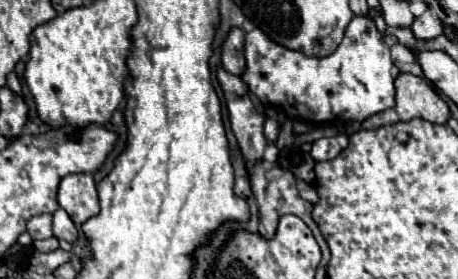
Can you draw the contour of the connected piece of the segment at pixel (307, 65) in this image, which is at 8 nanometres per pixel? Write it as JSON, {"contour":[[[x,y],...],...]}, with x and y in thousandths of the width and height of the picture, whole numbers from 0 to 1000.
{"contour":[[[775,57],[753,108],[740,172],[710,208],[675,208],[592,151],[566,100],[535,122],[539,251],[526,272],[544,323],[579,373],[618,401],[631,430],[666,437],[793,437],[862,373],[854,280],[858,215],[836,122],[806,65]]]}

